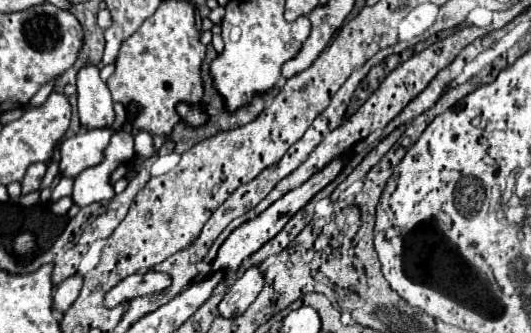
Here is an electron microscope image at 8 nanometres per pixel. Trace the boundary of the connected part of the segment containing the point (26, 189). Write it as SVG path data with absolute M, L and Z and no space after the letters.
M35 163L35 165L31 165L31 167L27 169L25 179L23 179L23 183L21 183L21 187L23 187L23 195L39 189L45 171L47 171L47 163Z

